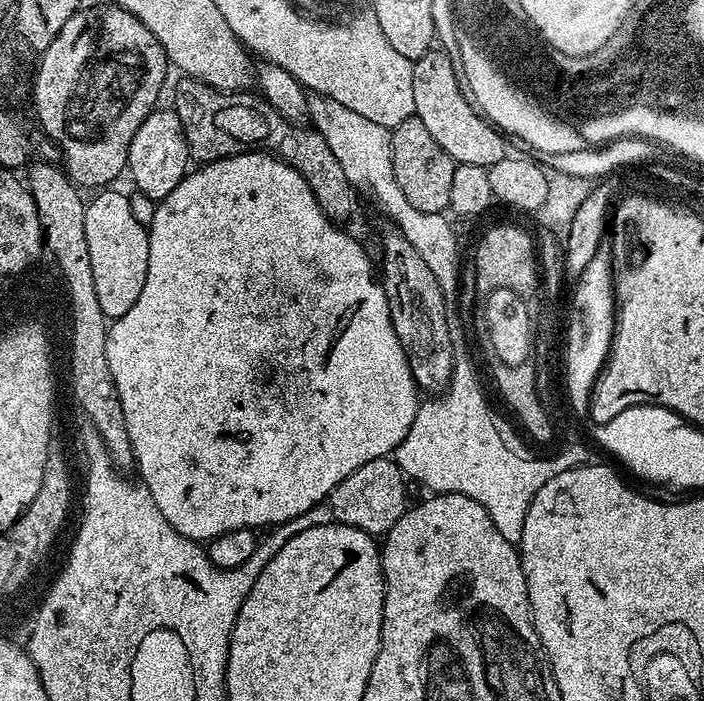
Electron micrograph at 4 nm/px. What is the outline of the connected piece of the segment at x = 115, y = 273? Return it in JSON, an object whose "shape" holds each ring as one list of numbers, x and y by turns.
{"shape":[[100,190,93,200,87,201,84,210,84,225,86,226,86,246,90,250,90,270,94,270,94,294,98,294,98,306,102,306,102,314,109,321,114,321,134,302,138,302,138,294,142,294,142,286,146,286,146,270,150,262,150,246,148,245,148,228,130,210,130,202,125,193]]}

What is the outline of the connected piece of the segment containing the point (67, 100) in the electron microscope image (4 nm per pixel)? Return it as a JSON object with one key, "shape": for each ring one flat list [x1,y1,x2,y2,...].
{"shape":[[108,2,105,8,87,8,81,7,66,22,66,26,62,26,62,30,58,30,58,34,54,38,54,42,50,42,50,46,39,57,40,65,36,68,36,77,32,80,32,104,36,107,36,116,40,119,40,124,44,127,44,132,52,140,60,143,60,152,64,155,63,171,69,180,81,189,100,190,111,180,116,180,127,169,128,155,130,154,130,142,134,138,134,134,138,130,138,126,142,126,145,118,151,114,157,107,156,99,160,96,160,91,164,88,164,75,170,72,168,55,162,50,162,46,158,42,158,38,154,38,154,34,150,34,150,30,142,22,138,22,138,18,134,18,134,14,130,14,125,8,116,7,115,3]]}

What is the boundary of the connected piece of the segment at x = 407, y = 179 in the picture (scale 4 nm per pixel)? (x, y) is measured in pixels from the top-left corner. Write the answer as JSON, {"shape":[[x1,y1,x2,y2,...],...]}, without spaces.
{"shape":[[416,115,406,118,400,125,391,129,392,161,394,162,394,178,398,178,398,187,406,194,406,202,414,206,414,210,443,213,450,202,450,185,454,179,456,161,434,142,430,130]]}

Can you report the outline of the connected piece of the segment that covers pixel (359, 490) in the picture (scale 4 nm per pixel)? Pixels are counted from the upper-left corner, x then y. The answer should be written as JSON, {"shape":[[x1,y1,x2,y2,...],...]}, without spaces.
{"shape":[[383,456,377,460,366,462,366,466,358,466,354,474,342,478,338,486,328,495,327,505,332,512,335,523,354,526,363,532,369,532,373,538,383,537,385,532,402,518,409,507,410,499,404,493,406,477,397,466,395,459]]}

